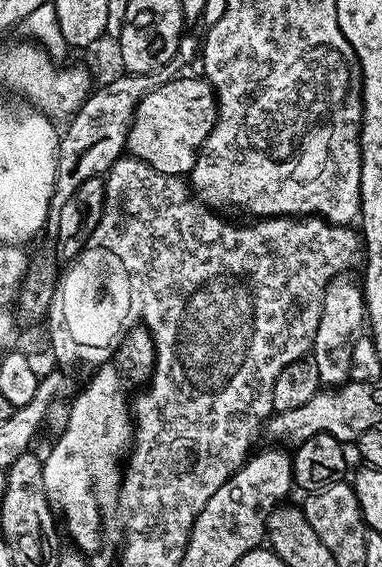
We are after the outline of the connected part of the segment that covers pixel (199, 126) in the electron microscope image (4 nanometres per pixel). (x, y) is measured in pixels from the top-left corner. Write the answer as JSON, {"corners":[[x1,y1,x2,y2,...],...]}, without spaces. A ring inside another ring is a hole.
{"corners":[[191,74,165,82,141,98,135,107,135,117,131,120,126,147,134,159,145,162,153,170,180,178,193,170,199,151,203,149,219,113,219,103,215,101,211,83,198,75,187,75]]}

